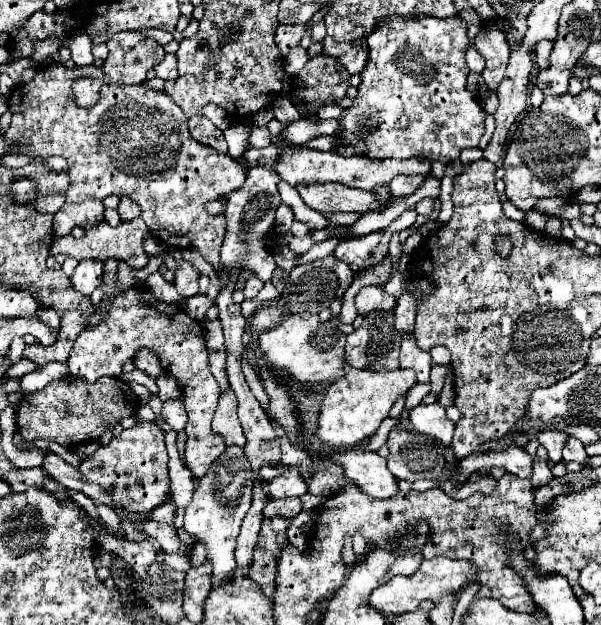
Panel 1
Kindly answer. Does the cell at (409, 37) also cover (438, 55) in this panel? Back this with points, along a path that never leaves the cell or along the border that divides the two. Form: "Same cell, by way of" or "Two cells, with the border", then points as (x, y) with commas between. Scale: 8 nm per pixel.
Same cell, by way of (425, 47)

